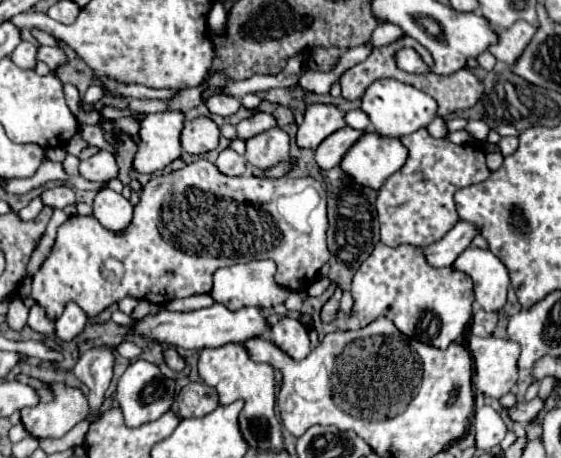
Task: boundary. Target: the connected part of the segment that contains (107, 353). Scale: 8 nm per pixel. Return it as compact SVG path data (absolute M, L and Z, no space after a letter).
M94 346L86 350L76 366L72 368L74 376L88 388L88 404L90 416L88 420L98 420L98 408L104 402L104 392L110 386L114 370L114 350L106 346Z

